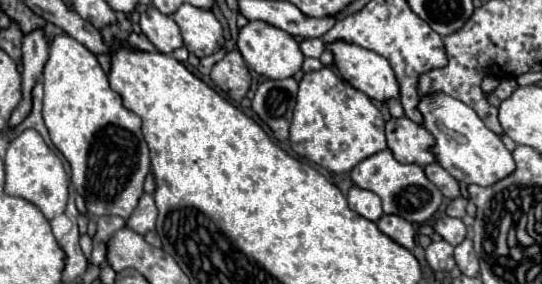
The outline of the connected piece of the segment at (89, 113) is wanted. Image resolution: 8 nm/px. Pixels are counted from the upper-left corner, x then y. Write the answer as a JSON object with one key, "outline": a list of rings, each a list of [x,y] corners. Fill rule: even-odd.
{"outline":[[[59,35],[51,43],[43,85],[43,119],[49,137],[69,161],[71,183],[85,199],[87,211],[93,217],[119,215],[129,219],[151,171],[149,149],[141,135],[141,119],[123,107],[95,55],[69,35]]]}

